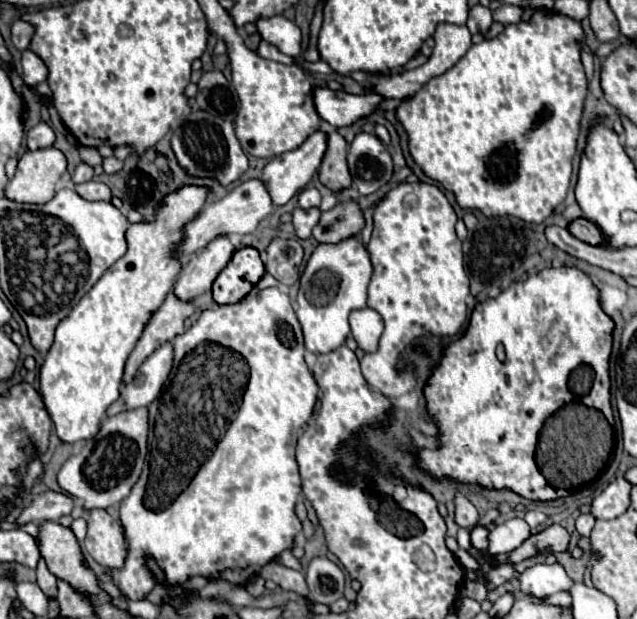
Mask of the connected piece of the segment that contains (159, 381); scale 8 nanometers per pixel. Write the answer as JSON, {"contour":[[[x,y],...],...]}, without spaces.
{"contour":[[[165,343],[143,361],[139,373],[129,385],[121,389],[121,399],[107,409],[107,415],[113,417],[119,411],[147,407],[149,403],[153,403],[153,399],[161,393],[161,387],[167,381],[172,367],[173,345]]]}

